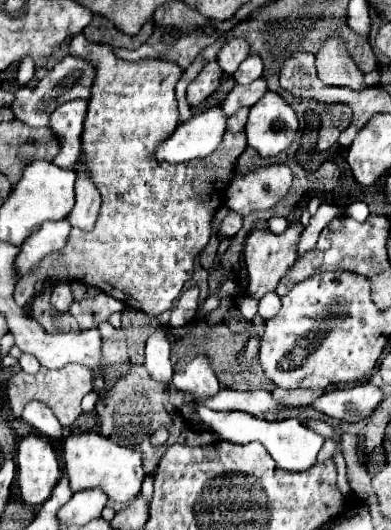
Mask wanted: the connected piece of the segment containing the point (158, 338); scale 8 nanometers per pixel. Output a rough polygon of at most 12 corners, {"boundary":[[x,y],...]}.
{"boundary":[[153,333],[145,347],[145,367],[153,381],[169,383],[173,367],[169,341]]}

